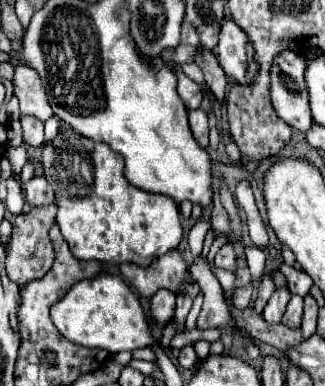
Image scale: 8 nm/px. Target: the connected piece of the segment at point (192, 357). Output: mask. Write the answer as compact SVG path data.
M188 344L188 346L184 346L184 348L180 350L178 362L180 362L182 368L194 368L194 364L198 362L198 354L196 354L196 350L194 350L194 344Z

